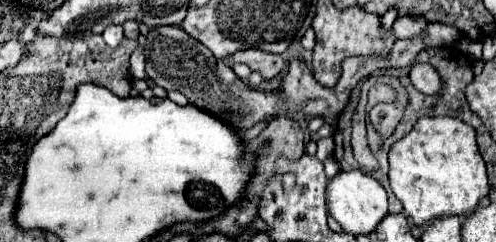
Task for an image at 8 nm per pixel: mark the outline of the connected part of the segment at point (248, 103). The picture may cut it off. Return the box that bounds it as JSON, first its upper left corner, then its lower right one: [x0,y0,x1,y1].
[145,22,461,130]

